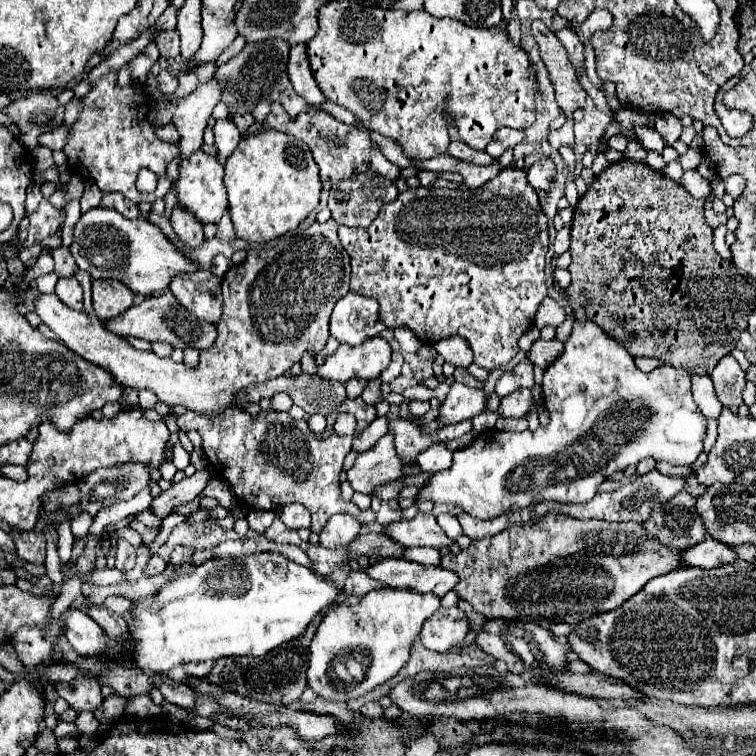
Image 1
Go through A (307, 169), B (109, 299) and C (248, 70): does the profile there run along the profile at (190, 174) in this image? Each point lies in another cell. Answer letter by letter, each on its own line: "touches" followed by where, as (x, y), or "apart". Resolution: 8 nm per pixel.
A: touches (225, 186)
B: apart
C: apart

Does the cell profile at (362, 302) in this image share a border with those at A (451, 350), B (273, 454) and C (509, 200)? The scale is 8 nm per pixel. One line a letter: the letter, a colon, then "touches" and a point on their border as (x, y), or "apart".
A: apart
B: apart
C: touches (373, 299)

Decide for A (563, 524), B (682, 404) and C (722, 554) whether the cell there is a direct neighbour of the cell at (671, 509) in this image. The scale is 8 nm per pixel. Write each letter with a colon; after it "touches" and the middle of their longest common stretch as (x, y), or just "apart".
A: touches (658, 539)
B: apart
C: touches (695, 544)

